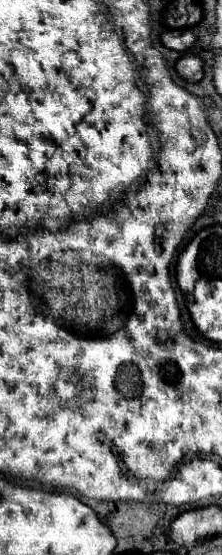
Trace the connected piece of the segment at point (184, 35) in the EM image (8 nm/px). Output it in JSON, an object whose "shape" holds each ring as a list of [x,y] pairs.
{"shape":[[[170,30],[170,32],[162,34],[162,44],[172,50],[178,50],[178,52],[190,50],[196,40],[198,40],[198,36],[192,30]]]}

